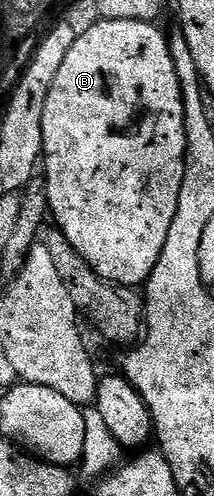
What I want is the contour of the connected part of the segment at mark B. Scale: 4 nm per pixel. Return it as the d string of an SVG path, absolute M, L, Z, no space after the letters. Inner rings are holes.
M97 20L85 31L79 33L72 44L68 56L64 56L64 64L60 64L60 72L56 72L56 80L52 80L52 88L48 92L48 100L44 104L44 120L42 121L42 153L44 166L46 162L46 195L50 205L49 217L53 225L61 230L62 235L84 256L90 269L96 271L104 280L112 280L121 286L141 287L152 276L152 268L160 260L160 252L164 252L164 240L168 240L168 232L172 228L172 220L178 211L178 201L182 195L182 181L186 167L186 137L184 136L184 100L182 85L176 76L176 64L172 64L172 52L166 43L167 35L161 34L153 22L140 20Z

